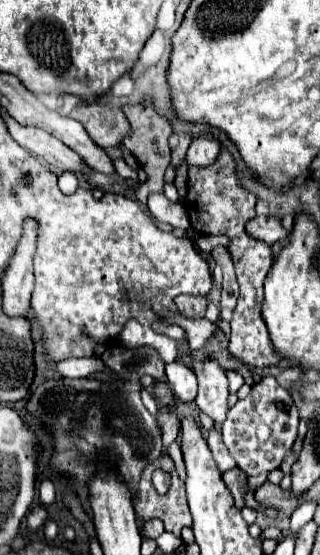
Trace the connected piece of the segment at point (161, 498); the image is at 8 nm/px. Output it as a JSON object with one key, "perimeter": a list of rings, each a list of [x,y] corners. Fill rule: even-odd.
{"perimeter":[[[158,457],[144,469],[142,481],[138,485],[138,497],[134,499],[134,509],[140,519],[142,517],[144,519],[154,519],[154,517],[162,519],[164,529],[174,535],[180,535],[182,527],[192,525],[190,509],[186,503],[186,491],[184,491],[182,483],[178,481],[174,461],[170,457]],[[156,469],[162,469],[172,475],[170,489],[164,495],[160,495],[152,485],[152,475]]]}

